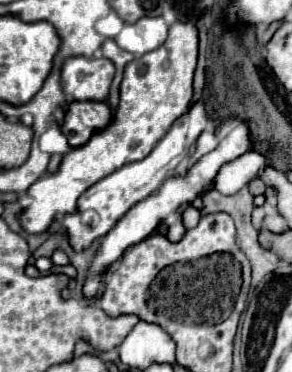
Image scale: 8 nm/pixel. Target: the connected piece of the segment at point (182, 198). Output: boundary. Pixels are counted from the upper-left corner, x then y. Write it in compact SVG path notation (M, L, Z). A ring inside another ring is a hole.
M236 119L236 125L234 125L234 129L228 133L228 137L222 139L222 143L220 143L214 151L210 151L208 155L204 155L202 159L198 159L198 163L196 163L186 175L178 175L178 177L166 179L164 185L162 185L162 189L158 189L154 195L150 195L148 199L144 199L144 201L140 201L136 207L132 207L132 209L116 223L116 227L102 239L102 245L100 245L100 249L96 251L96 257L94 257L94 261L92 261L92 267L90 267L86 285L84 285L84 295L86 295L86 297L94 297L94 295L96 295L96 291L98 291L98 287L100 287L102 273L104 273L108 267L112 267L130 245L140 243L146 235L150 235L150 231L152 231L160 221L164 221L168 215L172 215L172 213L174 213L176 209L180 209L182 205L194 201L194 197L196 197L198 193L204 195L208 189L212 189L212 179L214 179L214 175L218 173L220 165L226 163L226 161L232 161L232 159L240 157L240 155L246 153L246 151L250 151L252 145L250 145L250 137L248 137L248 135L250 135L250 133L248 133L248 125L246 125L244 121L240 121L240 119Z

